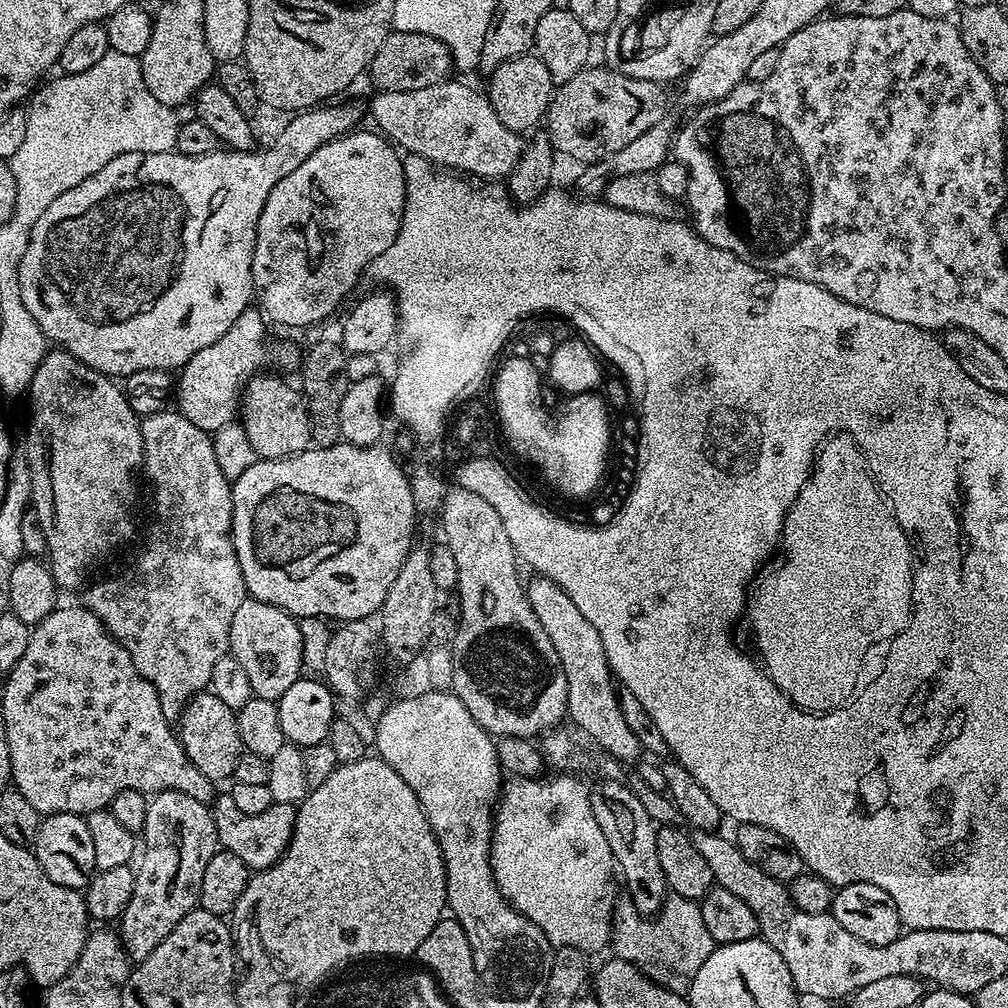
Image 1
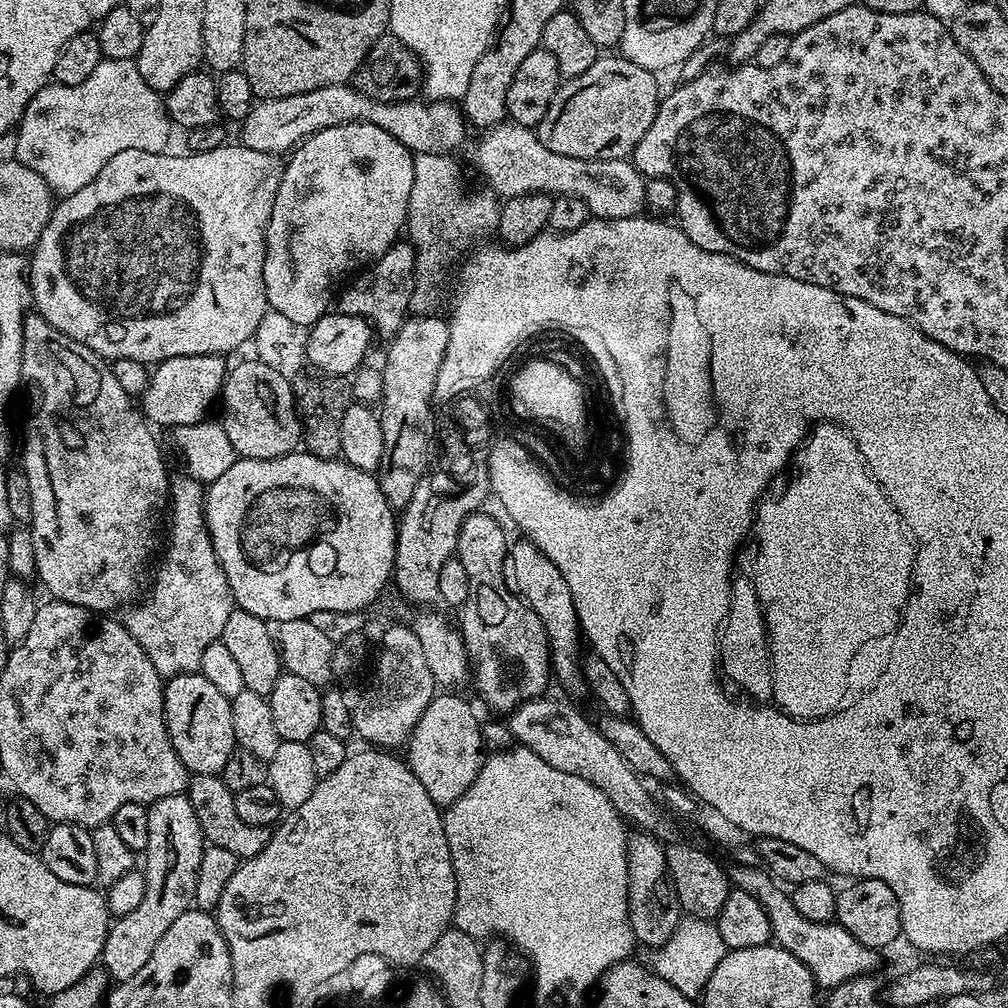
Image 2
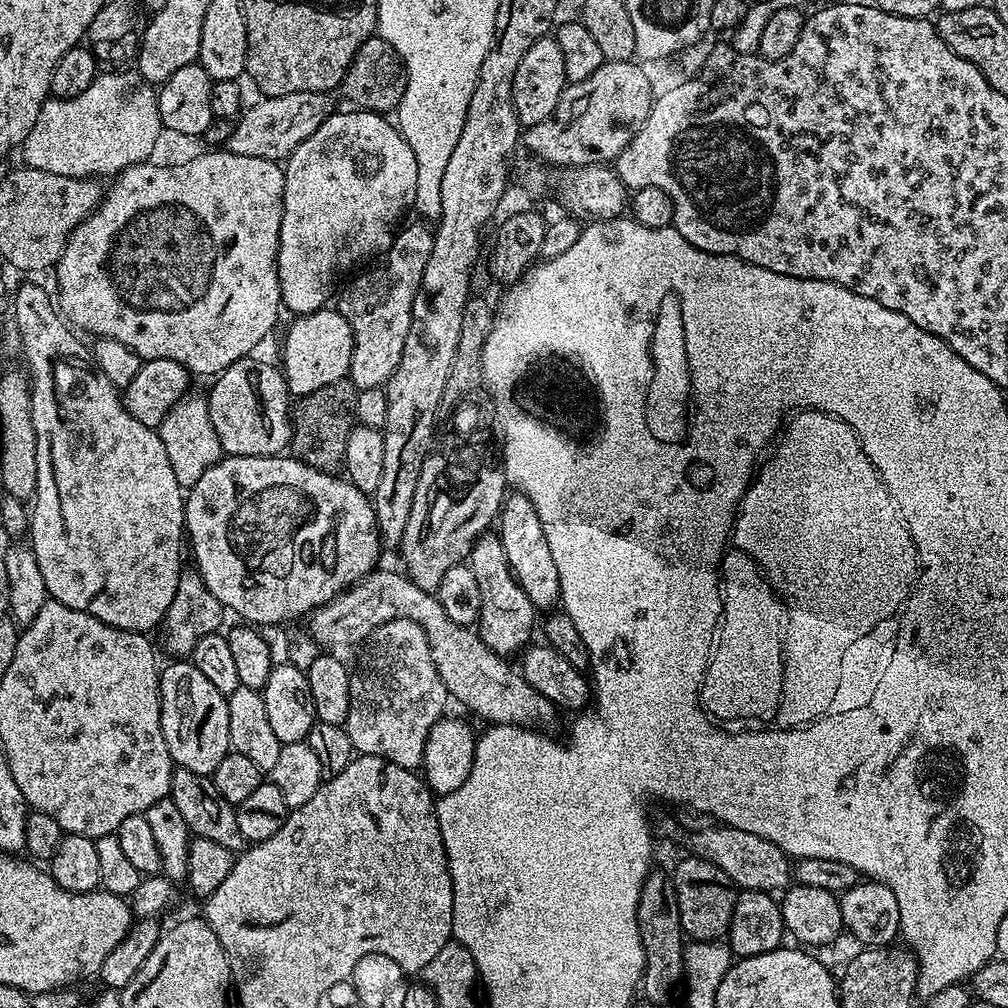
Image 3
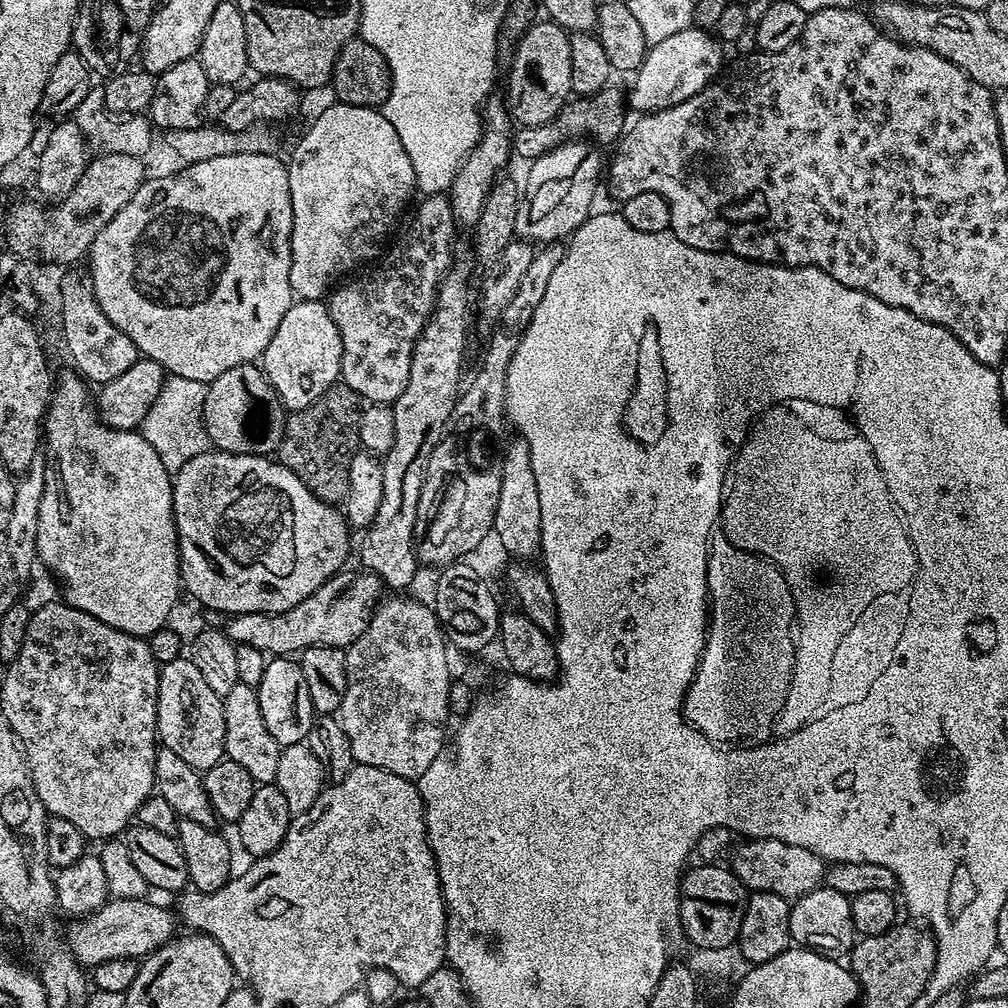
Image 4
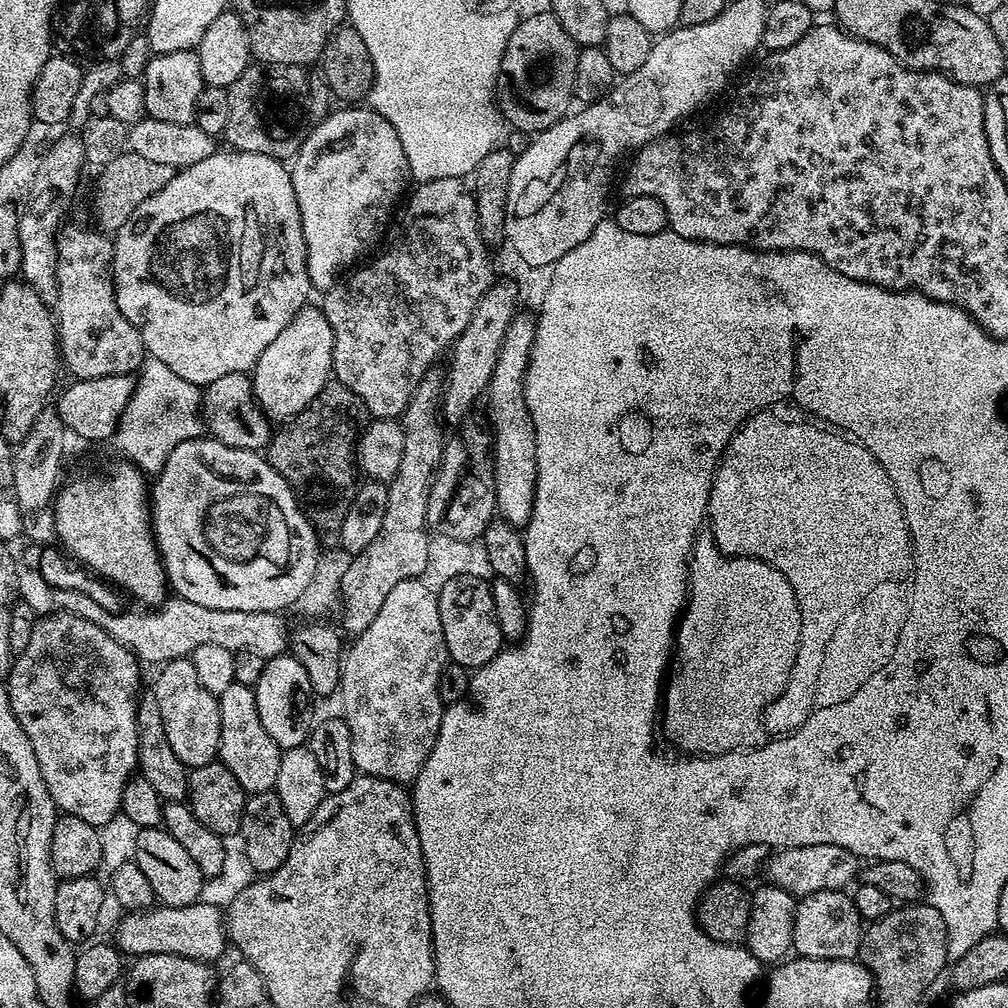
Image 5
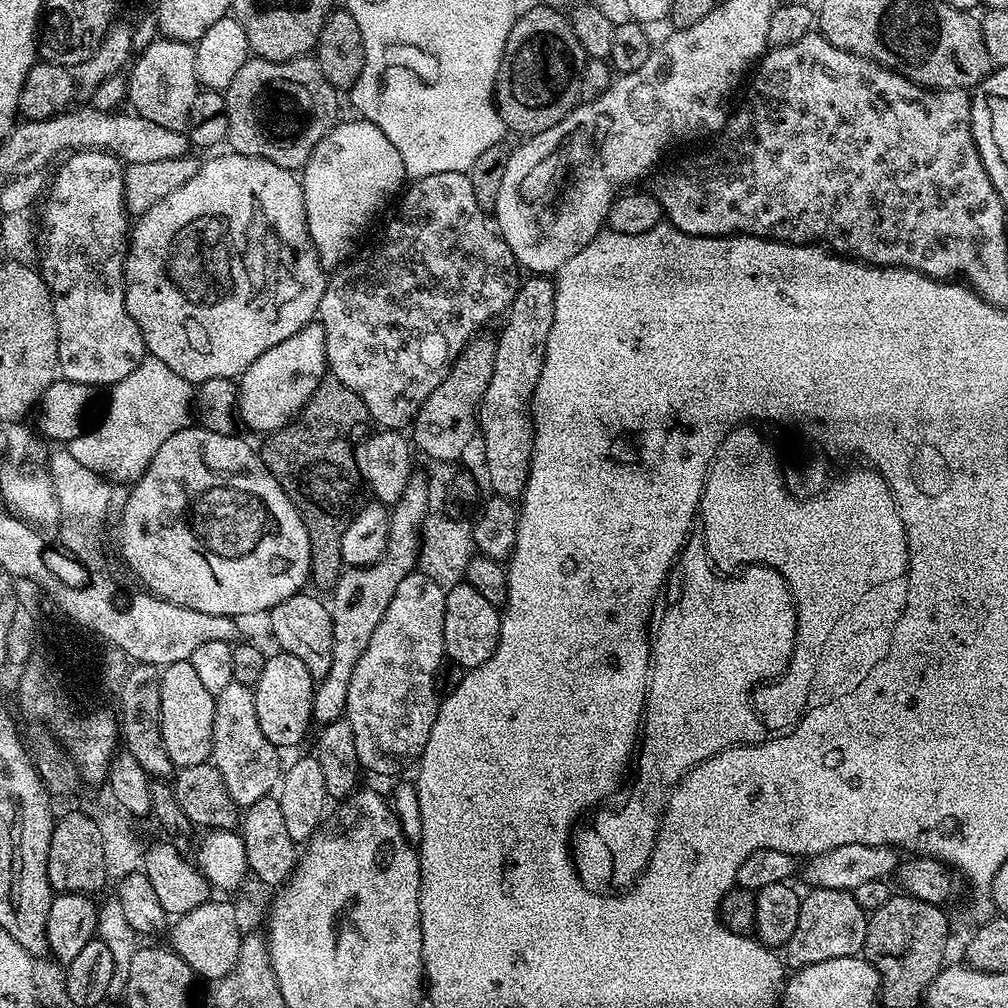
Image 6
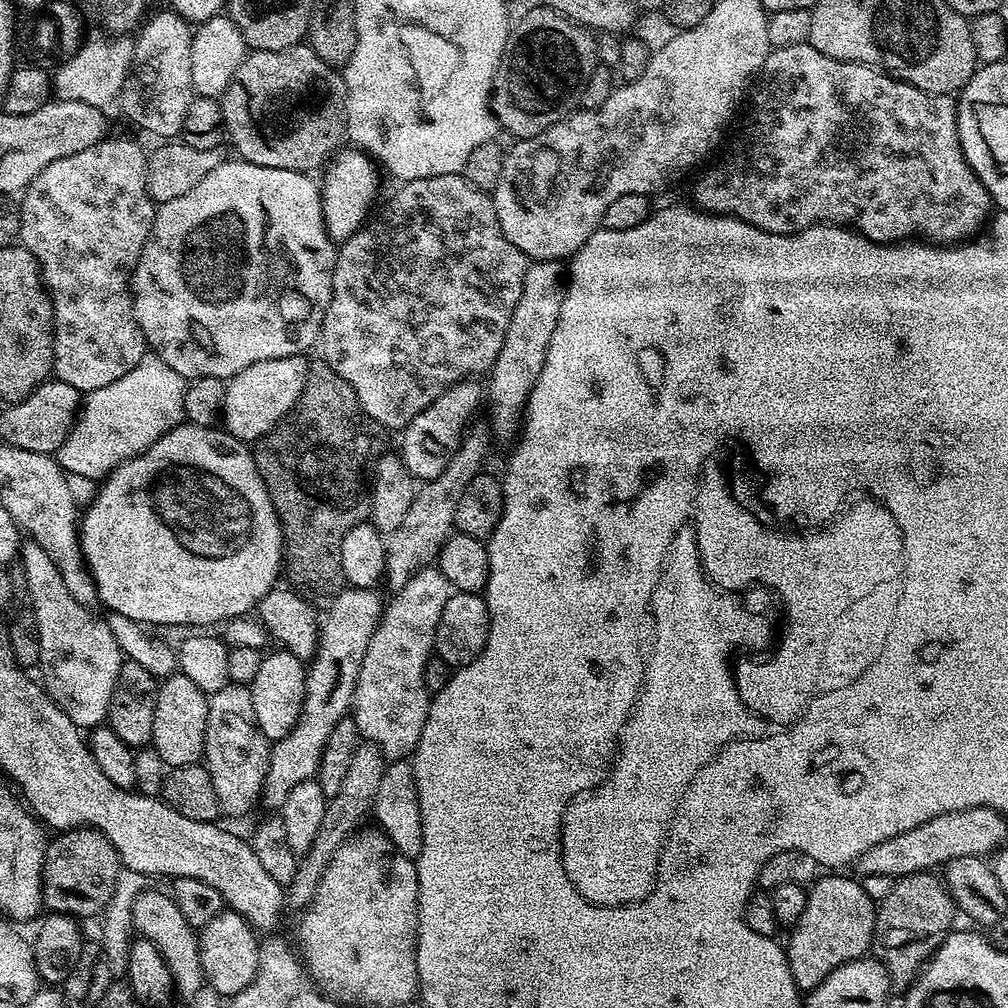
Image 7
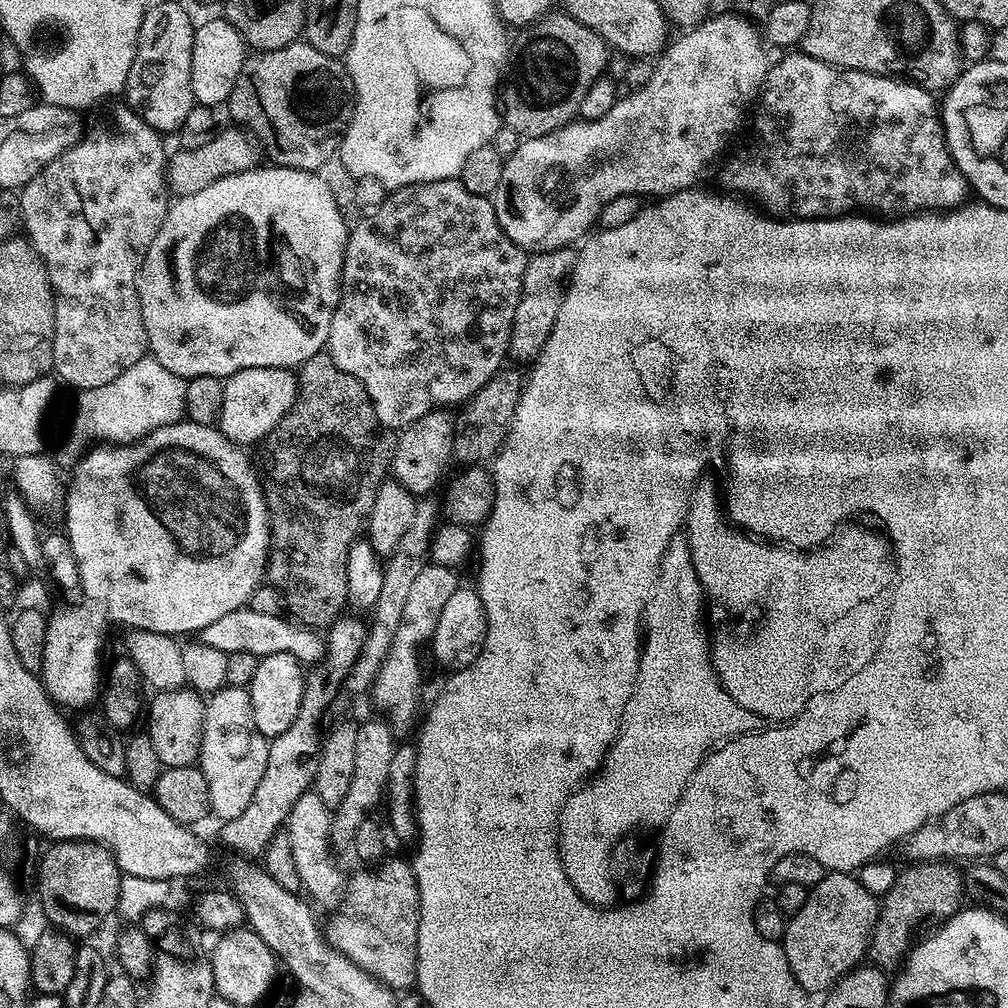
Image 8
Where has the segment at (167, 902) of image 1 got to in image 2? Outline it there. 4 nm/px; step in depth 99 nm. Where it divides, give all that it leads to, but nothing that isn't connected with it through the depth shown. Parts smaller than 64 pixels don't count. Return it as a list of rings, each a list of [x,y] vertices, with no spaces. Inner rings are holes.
[[[187,795],[158,798],[148,805],[148,817],[150,842],[146,842],[146,850],[142,854],[146,894],[134,911],[111,921],[100,955],[102,968],[116,982],[134,978],[134,974],[146,966],[150,954],[154,954],[154,946],[158,946],[162,934],[166,934],[174,921],[193,907],[194,890],[198,886],[198,866],[202,866],[202,854],[206,847],[198,814]]]

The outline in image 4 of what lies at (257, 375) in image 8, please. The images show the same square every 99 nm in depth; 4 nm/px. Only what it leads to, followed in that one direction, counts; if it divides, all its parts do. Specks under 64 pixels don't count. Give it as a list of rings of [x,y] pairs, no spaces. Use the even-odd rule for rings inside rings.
[[[297,299],[286,310],[282,322],[278,322],[278,330],[274,330],[274,338],[270,338],[270,346],[266,346],[262,357],[263,370],[285,409],[293,413],[310,406],[310,402],[340,380],[341,366],[342,334],[334,326],[327,303]]]

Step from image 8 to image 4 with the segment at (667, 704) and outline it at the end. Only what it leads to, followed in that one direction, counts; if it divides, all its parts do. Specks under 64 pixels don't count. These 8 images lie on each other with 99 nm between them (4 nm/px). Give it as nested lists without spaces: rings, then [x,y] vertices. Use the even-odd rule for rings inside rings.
[[[723,530],[712,533],[712,539],[708,542],[708,630],[704,633],[704,653],[700,655],[700,665],[696,668],[696,677],[693,678],[688,692],[684,695],[683,713],[685,720],[691,728],[696,728],[710,740],[711,749],[728,756],[728,742],[735,740],[767,740],[773,735],[776,722],[777,708],[780,708],[780,700],[784,700],[784,688],[788,688],[788,668],[792,668],[792,646],[789,637],[792,633],[792,623],[798,618],[798,609],[788,584],[784,581],[784,575],[771,560],[765,560],[762,556],[755,556],[752,552],[742,550],[734,546],[728,540],[728,535]]]

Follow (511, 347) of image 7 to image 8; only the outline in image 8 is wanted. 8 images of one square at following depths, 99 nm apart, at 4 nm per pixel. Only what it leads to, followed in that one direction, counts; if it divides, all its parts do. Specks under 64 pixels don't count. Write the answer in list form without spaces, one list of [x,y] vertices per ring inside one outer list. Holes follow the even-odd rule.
[[[572,246],[558,248],[555,252],[531,253],[524,271],[524,292],[518,302],[512,334],[511,347],[518,355],[535,358],[540,355],[540,348],[546,346],[546,338],[550,338],[550,330],[554,330],[558,310],[562,310],[564,289],[576,264],[577,255],[577,249]]]

